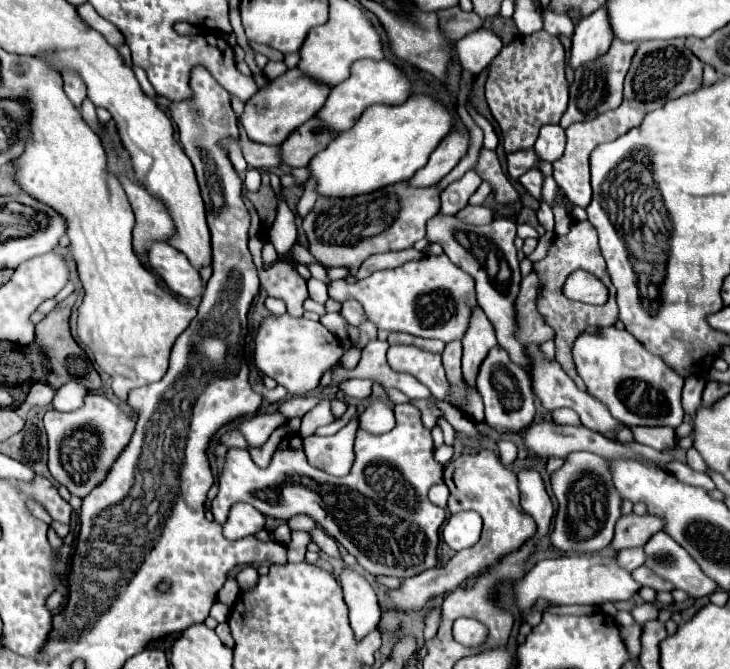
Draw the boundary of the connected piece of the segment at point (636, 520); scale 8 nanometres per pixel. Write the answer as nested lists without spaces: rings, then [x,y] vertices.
[[[622,516],[616,524],[616,534],[612,540],[612,548],[616,552],[624,550],[624,548],[638,548],[644,546],[656,532],[662,530],[662,520],[658,516]]]

